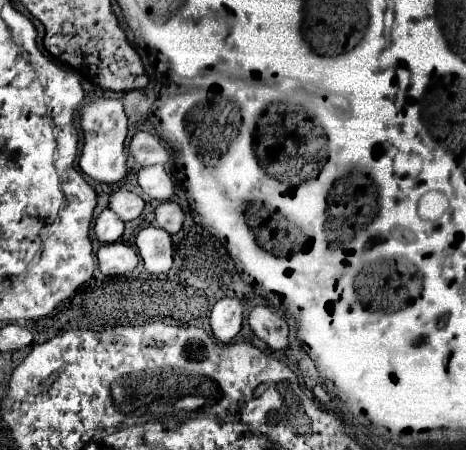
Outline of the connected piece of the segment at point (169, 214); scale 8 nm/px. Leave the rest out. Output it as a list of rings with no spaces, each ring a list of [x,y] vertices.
[[[165,201],[159,203],[159,207],[155,209],[155,221],[159,227],[163,227],[167,233],[175,235],[181,231],[183,227],[183,209],[173,203],[173,201]]]

